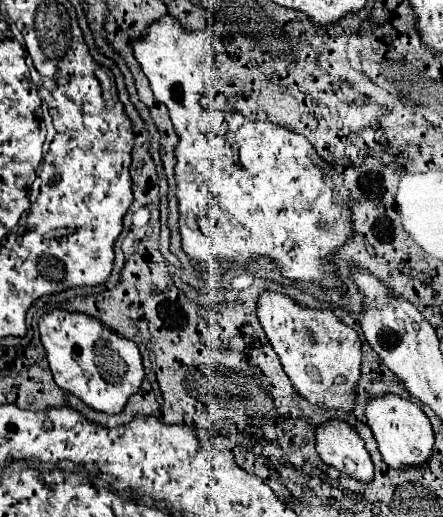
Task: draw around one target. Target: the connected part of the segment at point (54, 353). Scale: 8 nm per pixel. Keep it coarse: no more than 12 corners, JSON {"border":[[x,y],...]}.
{"border":[[92,316],[40,318],[54,382],[120,414],[144,380],[138,346]]}

